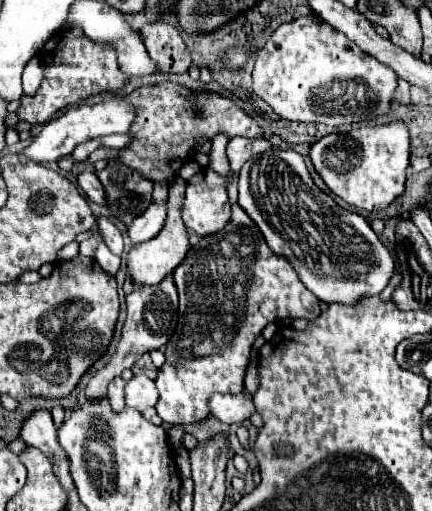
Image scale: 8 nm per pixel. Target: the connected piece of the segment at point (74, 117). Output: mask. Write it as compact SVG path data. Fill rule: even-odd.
M99 102L99 104L77 104L71 110L67 110L65 114L61 114L59 118L53 118L51 122L47 122L43 126L43 130L33 136L33 140L29 142L29 146L25 146L21 152L17 152L19 156L33 160L33 162L55 162L61 156L69 156L73 152L73 148L81 142L87 142L91 138L99 138L105 134L125 134L133 122L135 114L131 104L127 102Z

